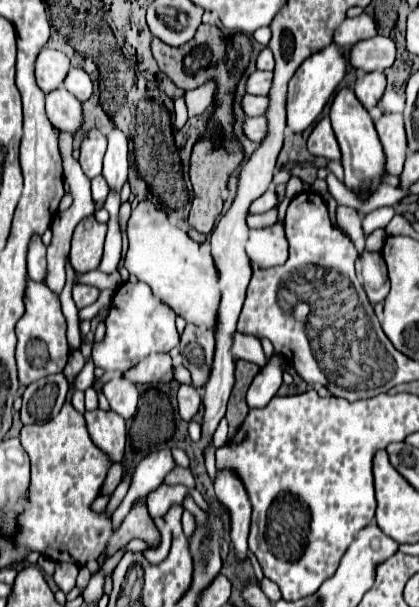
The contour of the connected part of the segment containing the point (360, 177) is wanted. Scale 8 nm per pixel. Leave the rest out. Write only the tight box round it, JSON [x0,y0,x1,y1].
[329,88,389,200]

